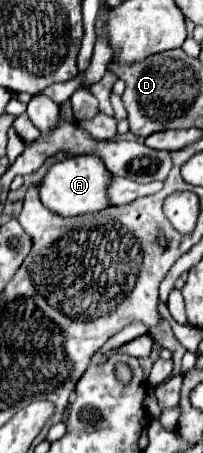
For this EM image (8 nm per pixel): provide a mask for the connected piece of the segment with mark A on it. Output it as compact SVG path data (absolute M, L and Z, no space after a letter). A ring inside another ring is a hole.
M78 155L70 159L62 159L50 167L40 185L40 199L50 211L58 211L64 217L84 215L92 211L102 211L110 205L108 187L112 181L112 173L106 169L98 155Z

